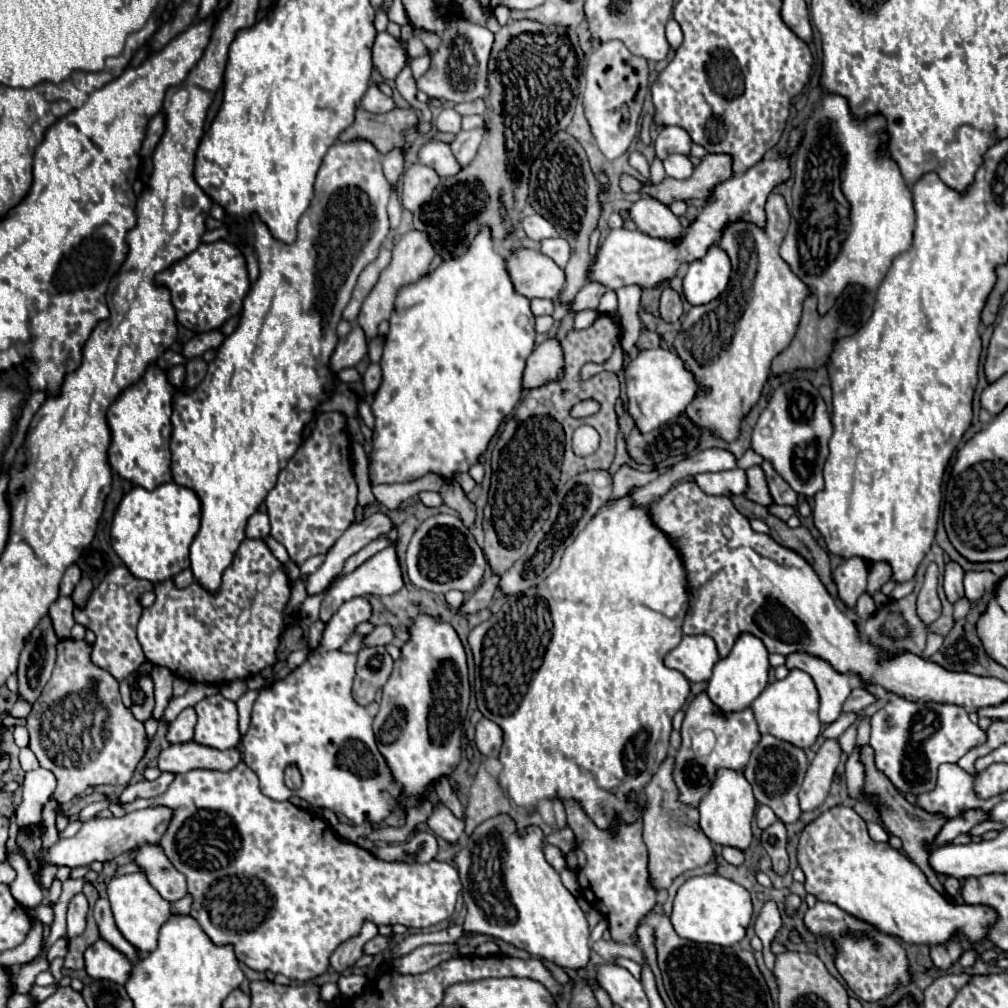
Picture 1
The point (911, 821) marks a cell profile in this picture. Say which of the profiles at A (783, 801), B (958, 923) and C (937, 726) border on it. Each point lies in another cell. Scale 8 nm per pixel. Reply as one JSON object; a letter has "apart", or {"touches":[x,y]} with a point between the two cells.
{"A":"apart","B":{"touches":[927,878]},"C":{"touches":[881,771]}}

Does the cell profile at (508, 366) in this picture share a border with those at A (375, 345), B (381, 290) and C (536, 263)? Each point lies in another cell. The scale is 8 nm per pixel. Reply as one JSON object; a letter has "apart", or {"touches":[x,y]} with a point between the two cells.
{"A":{"touches":[382,350]},"B":{"touches":[398,292]},"C":{"touches":[511,281]}}

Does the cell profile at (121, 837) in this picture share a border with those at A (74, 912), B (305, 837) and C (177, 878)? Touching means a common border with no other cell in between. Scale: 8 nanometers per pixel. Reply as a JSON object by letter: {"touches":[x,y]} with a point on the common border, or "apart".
{"A":"apart","B":{"touches":[154,806]},"C":{"touches":[143,845]}}

